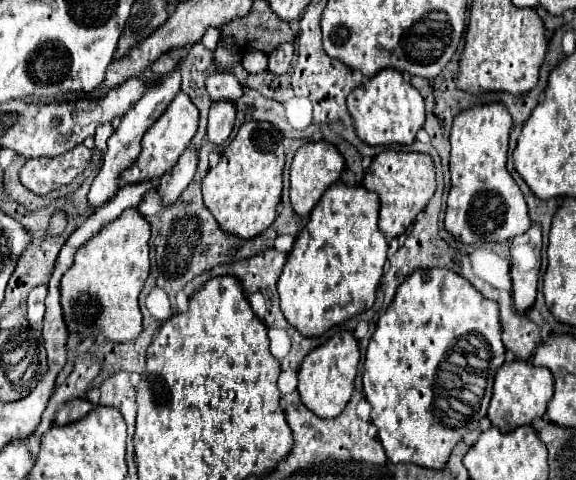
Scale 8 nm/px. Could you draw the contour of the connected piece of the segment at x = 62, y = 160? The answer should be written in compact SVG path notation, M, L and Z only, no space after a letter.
M82 143L58 157L36 157L28 159L20 169L20 183L36 195L46 195L62 185L72 183L90 163L92 149Z

